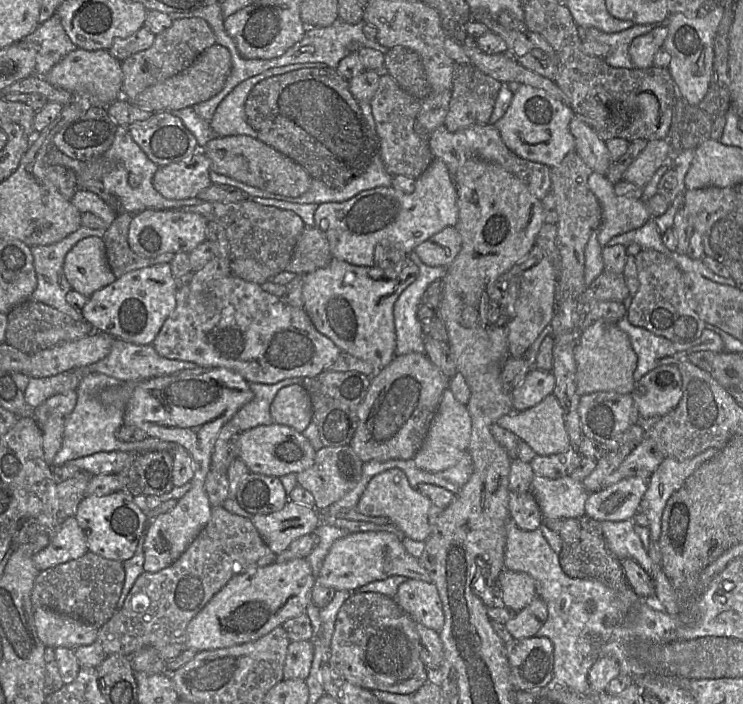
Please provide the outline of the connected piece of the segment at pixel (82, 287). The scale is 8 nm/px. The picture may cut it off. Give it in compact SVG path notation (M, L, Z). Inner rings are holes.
M90 236L76 243L66 254L63 269L72 289L88 298L117 279L109 266L105 244L101 237Z

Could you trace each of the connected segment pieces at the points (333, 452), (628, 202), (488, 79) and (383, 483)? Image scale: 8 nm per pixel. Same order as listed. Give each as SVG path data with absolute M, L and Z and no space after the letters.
M350 445L323 447L316 451L311 467L296 474L298 485L308 490L314 497L316 510L326 510L341 499L361 478L363 461Z
M592 172L589 176L588 186L597 197L602 208L602 221L598 228L598 242L602 247L606 246L607 242L614 236L637 229L650 219L664 214L670 206L665 198L658 193L648 200L617 196L614 192L614 185L605 175L597 172Z
M460 64L456 67L453 79L452 97L444 125L450 132L468 128L473 125L484 125L494 110L502 82L480 71L472 64Z
M399 469L387 470L374 476L367 484L356 505L358 511L366 516L387 517L407 538L414 541L426 541L431 534L428 514L430 500L417 489L413 489Z

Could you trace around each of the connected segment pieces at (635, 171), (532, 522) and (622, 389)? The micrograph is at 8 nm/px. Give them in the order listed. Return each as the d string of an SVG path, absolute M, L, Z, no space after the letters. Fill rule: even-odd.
M668 139L648 141L646 148L630 164L623 180L644 188L655 172L671 157Z
M511 493L509 500L509 515L518 528L524 531L534 531L543 524L543 514L532 493Z
M597 320L579 333L574 347L576 362L576 387L579 396L598 391L614 391L619 394L631 394L635 381L633 374L637 365L637 356L633 351L628 335L617 323Z

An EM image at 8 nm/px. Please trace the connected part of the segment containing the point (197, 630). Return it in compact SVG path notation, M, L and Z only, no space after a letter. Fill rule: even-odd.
M306 558L272 563L233 576L186 628L186 648L198 652L252 642L306 611L316 584Z

